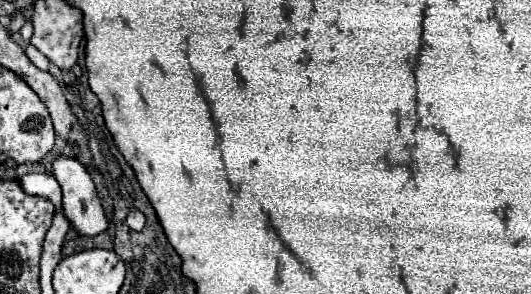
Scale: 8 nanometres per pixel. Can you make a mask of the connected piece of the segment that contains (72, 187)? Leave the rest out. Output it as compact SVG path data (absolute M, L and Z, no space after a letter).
M52 155L52 175L56 177L56 181L62 187L62 207L64 213L68 217L68 221L76 227L76 231L80 235L98 235L102 231L106 231L108 227L108 219L104 215L104 209L100 205L100 199L96 195L96 187L94 181L90 177L90 173L86 171L86 167L76 159L76 157L66 157L66 155Z

